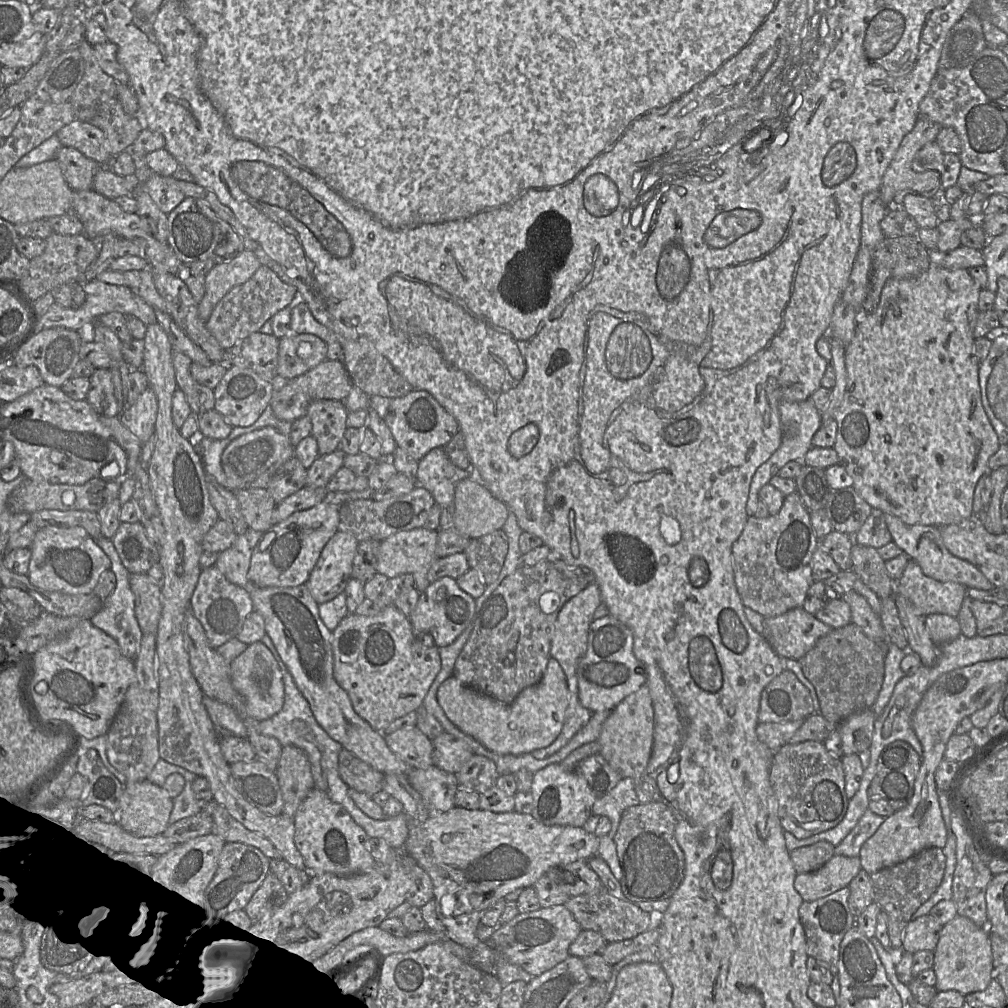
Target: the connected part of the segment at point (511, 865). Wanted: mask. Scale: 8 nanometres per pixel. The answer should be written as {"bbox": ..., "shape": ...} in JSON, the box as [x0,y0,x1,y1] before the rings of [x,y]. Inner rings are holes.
{"bbox":[403,807,622,952],"shape":[[[453,807],[446,812],[427,813],[426,820],[409,832],[403,851],[430,876],[437,917],[445,926],[446,935],[470,952],[476,952],[479,948],[486,948],[488,945],[487,942],[479,940],[476,935],[483,915],[508,893],[516,889],[532,887],[553,866],[589,860],[592,856],[598,855],[607,862],[616,880],[619,881],[622,877],[616,845],[608,835],[598,838],[583,827],[546,826],[531,814],[516,811],[495,813],[482,809],[467,810]],[[471,894],[483,894],[482,904],[473,907],[469,901]]]}

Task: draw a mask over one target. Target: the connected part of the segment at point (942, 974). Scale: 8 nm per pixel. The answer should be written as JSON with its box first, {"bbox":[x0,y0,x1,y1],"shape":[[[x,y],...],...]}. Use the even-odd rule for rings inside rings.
{"bbox":[934,915,994,995],"shape":[[[956,915],[943,925],[934,953],[935,989],[955,990],[962,995],[983,991],[994,978],[992,949],[987,928],[977,926],[965,916]]]}

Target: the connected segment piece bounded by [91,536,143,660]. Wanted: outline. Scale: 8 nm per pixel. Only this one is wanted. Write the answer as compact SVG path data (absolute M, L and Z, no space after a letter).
M100 536L95 541L111 560L110 569L116 576L116 587L103 600L102 608L91 618L91 622L95 627L101 629L116 640L124 656L134 660L140 650L143 633L135 615L135 595L129 583L130 572L124 567L112 540Z

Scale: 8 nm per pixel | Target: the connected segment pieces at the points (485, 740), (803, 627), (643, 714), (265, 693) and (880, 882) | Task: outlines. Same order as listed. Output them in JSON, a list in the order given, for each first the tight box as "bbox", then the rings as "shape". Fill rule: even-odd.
[{"bbox":[437,658,569,755],"shape":[[[550,658],[541,681],[525,688],[511,704],[502,703],[462,684],[456,677],[439,686],[437,701],[447,718],[462,732],[488,750],[501,755],[521,755],[545,748],[562,731],[569,704],[566,676],[559,663]]]},{"bbox":[762,607,832,661],"shape":[[[799,607],[788,610],[779,616],[764,618],[762,636],[780,658],[799,661],[815,646],[818,639],[828,634],[831,630],[832,627],[824,624],[802,607]]]},{"bbox":[598,683,654,804],"shape":[[[645,683],[636,692],[627,696],[604,721],[598,742],[600,755],[622,778],[632,778],[636,783],[637,797],[642,804],[653,800],[646,794],[641,783],[647,768],[653,745],[654,709],[648,685]]]},{"bbox":[230,641,284,721],"shape":[[[257,641],[230,663],[230,678],[233,687],[244,697],[247,715],[257,721],[277,714],[284,704],[284,684],[280,667],[269,648]]]},{"bbox":[870,848,946,949],"shape":[[[940,848],[922,850],[909,859],[884,868],[870,875],[873,902],[887,915],[887,930],[892,949],[902,948],[902,933],[911,916],[925,903],[940,886],[946,865],[945,855]]]}]

